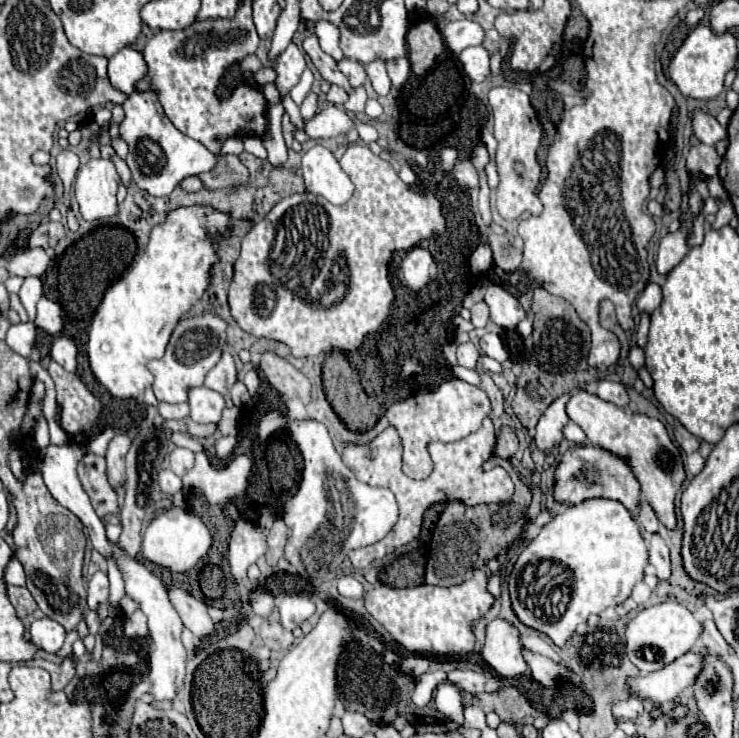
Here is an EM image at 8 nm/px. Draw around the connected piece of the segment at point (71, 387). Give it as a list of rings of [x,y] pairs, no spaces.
[[[50,361],[50,375],[56,383],[58,405],[62,407],[60,425],[64,431],[78,433],[82,429],[88,429],[100,415],[100,403],[96,397],[82,385],[76,373],[68,373],[54,361]]]

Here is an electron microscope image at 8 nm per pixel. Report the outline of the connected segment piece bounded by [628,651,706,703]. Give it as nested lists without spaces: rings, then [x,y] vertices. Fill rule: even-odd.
[[[688,651],[686,655],[678,657],[666,669],[642,675],[638,679],[630,679],[630,689],[654,703],[670,703],[674,701],[684,689],[692,687],[698,675],[704,669],[704,655],[698,651]]]

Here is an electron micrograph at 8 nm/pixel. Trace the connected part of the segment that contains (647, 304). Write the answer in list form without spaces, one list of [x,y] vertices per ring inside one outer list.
[[[648,283],[638,297],[638,309],[652,313],[662,301],[662,287],[658,283]]]

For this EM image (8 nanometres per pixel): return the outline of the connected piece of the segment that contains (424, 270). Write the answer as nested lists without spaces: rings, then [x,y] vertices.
[[[414,247],[402,261],[404,281],[412,291],[420,291],[424,285],[436,278],[438,268],[428,249]]]

